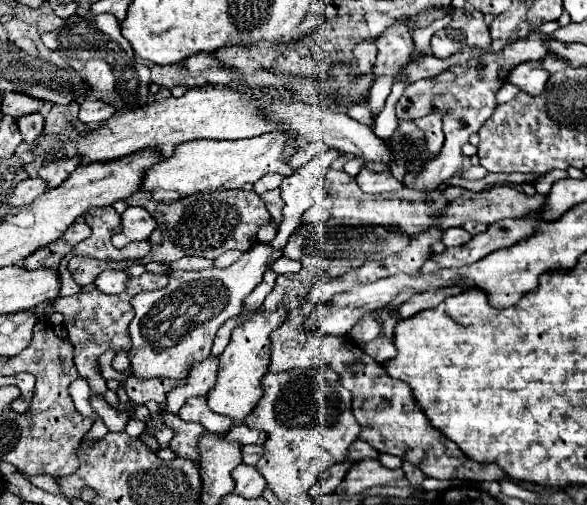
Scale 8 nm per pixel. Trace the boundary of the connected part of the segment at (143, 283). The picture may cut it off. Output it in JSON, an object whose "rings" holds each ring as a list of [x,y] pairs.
{"rings":[[[144,272],[140,278],[130,278],[128,290],[122,292],[122,294],[104,294],[98,288],[94,288],[90,292],[64,296],[64,298],[58,298],[56,302],[52,302],[54,312],[60,312],[64,316],[64,328],[68,330],[68,338],[74,342],[74,362],[76,362],[78,374],[84,376],[90,382],[90,406],[104,420],[104,424],[106,424],[106,428],[110,432],[122,432],[128,420],[126,420],[126,416],[118,416],[118,412],[114,412],[100,398],[100,394],[106,390],[106,380],[104,380],[104,376],[98,370],[98,356],[104,354],[108,348],[116,348],[118,352],[130,348],[128,326],[130,326],[130,320],[134,318],[134,308],[130,304],[132,298],[136,294],[140,294],[140,292],[160,290],[166,284],[168,284],[166,276]]]}

